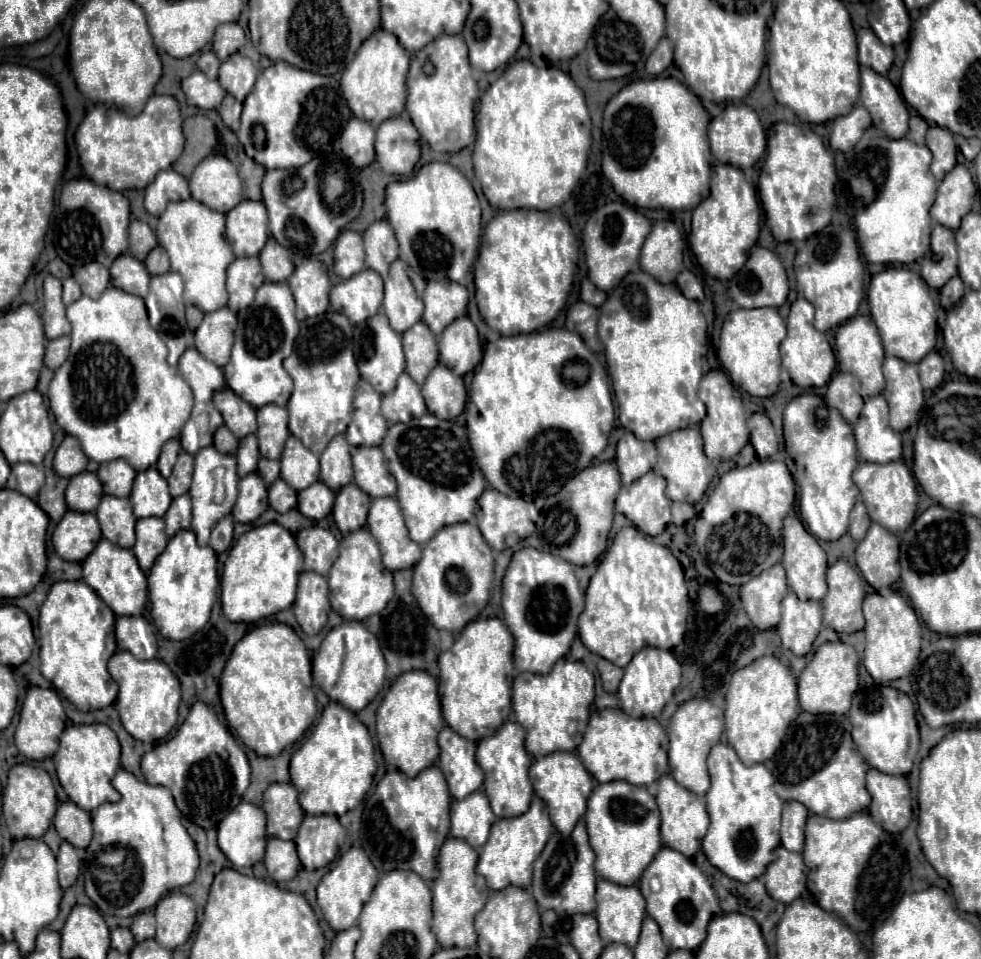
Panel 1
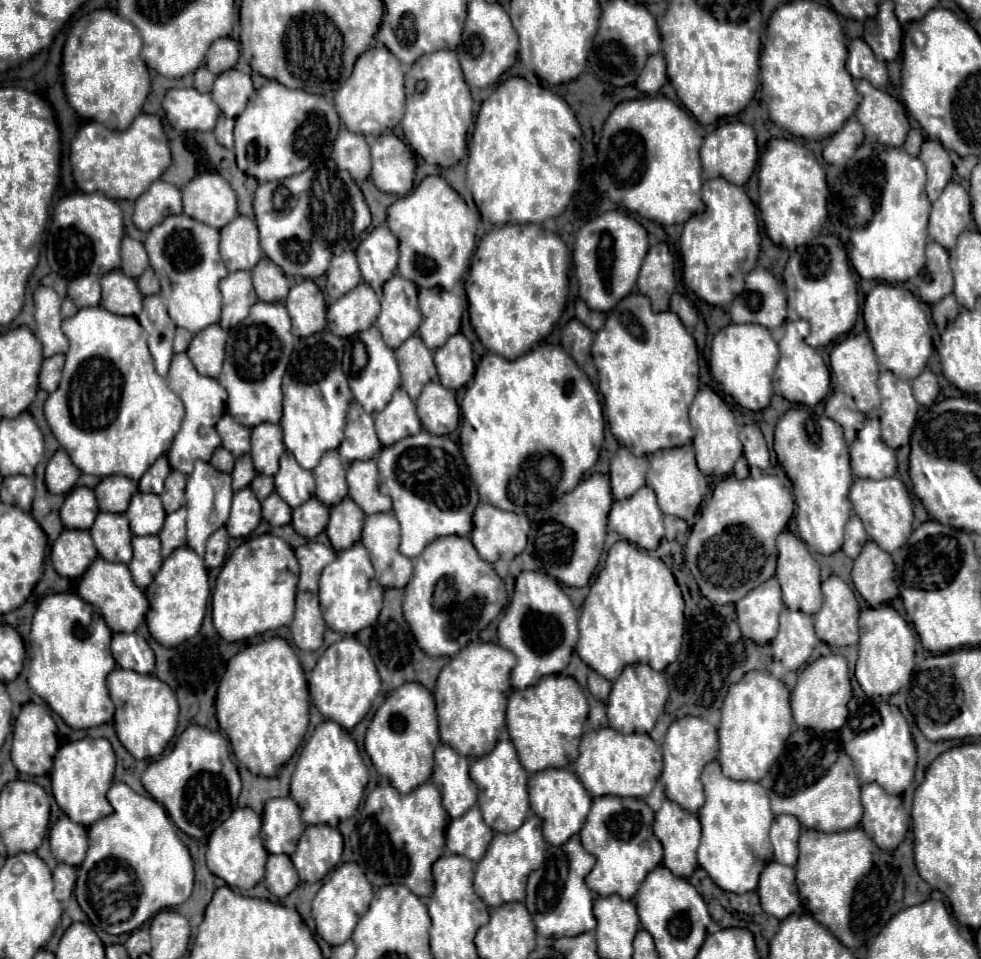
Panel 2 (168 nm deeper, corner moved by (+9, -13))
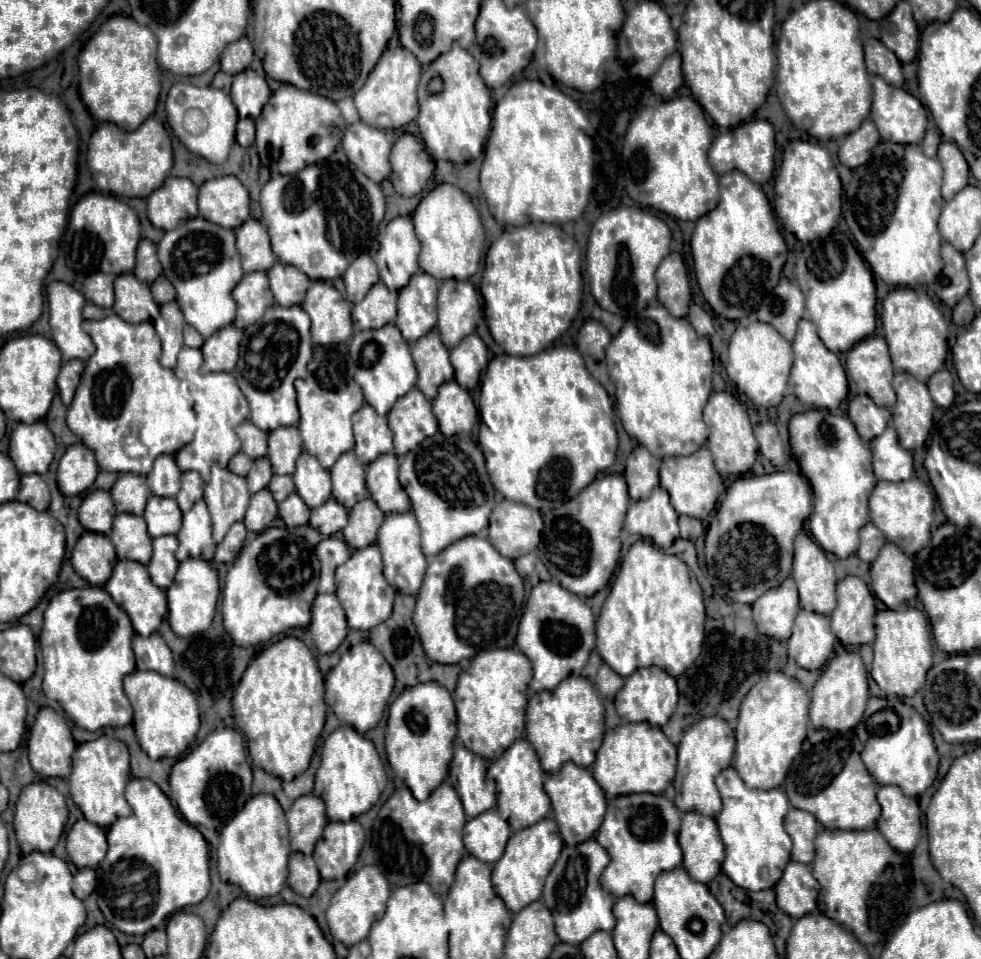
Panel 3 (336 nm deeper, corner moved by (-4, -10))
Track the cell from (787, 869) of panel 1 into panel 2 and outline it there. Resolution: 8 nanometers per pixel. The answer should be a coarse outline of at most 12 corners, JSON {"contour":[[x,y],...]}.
{"contour":[[771,861],[757,887],[761,907],[785,919],[799,907],[795,867]]}

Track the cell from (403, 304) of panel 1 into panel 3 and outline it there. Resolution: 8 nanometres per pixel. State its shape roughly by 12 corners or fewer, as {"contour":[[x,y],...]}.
{"contour":[[416,272],[398,292],[396,326],[408,344],[436,326],[438,282]]}

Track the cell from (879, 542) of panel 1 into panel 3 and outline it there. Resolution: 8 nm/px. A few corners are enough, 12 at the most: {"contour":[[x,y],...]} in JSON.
{"contour":[[892,542],[872,562],[875,597],[892,610],[916,596],[914,562]]}

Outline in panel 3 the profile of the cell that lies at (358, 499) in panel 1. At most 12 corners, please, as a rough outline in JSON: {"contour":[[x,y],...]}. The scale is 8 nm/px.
{"contour":[[360,500],[342,530],[354,550],[374,544],[384,514]]}

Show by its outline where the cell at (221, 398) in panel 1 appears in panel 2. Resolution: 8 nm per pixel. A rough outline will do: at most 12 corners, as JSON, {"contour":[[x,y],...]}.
{"contour":[[229,413],[217,423],[223,447],[239,459],[251,449],[251,431]]}

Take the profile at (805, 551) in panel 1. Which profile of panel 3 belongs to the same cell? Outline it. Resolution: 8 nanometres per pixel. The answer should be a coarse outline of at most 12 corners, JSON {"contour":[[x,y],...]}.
{"contour":[[800,532],[792,578],[800,606],[832,614],[836,574],[822,548]]}

